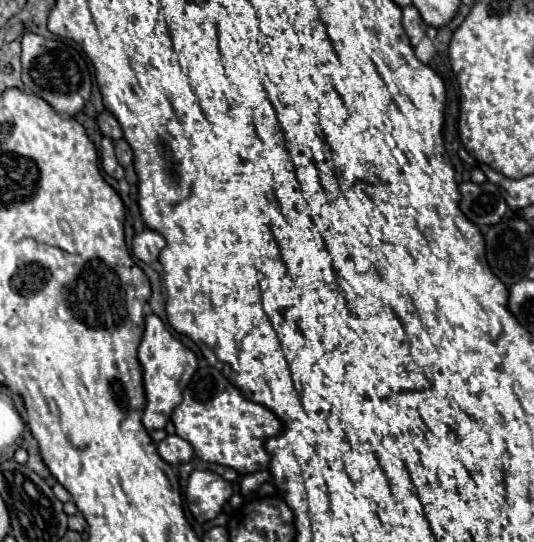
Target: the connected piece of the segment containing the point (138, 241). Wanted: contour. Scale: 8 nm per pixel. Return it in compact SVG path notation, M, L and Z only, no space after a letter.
M144 229L142 233L138 233L132 241L132 253L144 261L144 263L152 263L158 259L160 251L164 249L166 241L164 237L158 233L158 231L152 231L152 229Z

